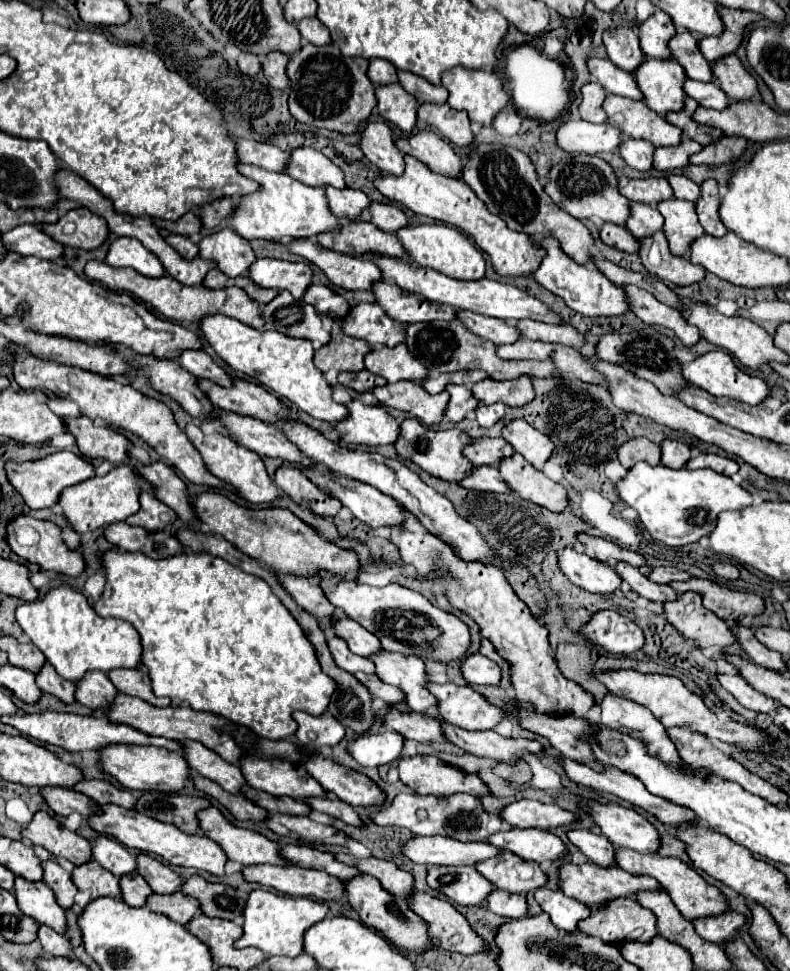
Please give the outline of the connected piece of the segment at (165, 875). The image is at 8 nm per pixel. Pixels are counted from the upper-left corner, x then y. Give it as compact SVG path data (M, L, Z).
M146 853L136 855L136 865L138 865L136 871L148 881L148 885L154 893L174 893L182 885L182 879L166 863L162 863Z

